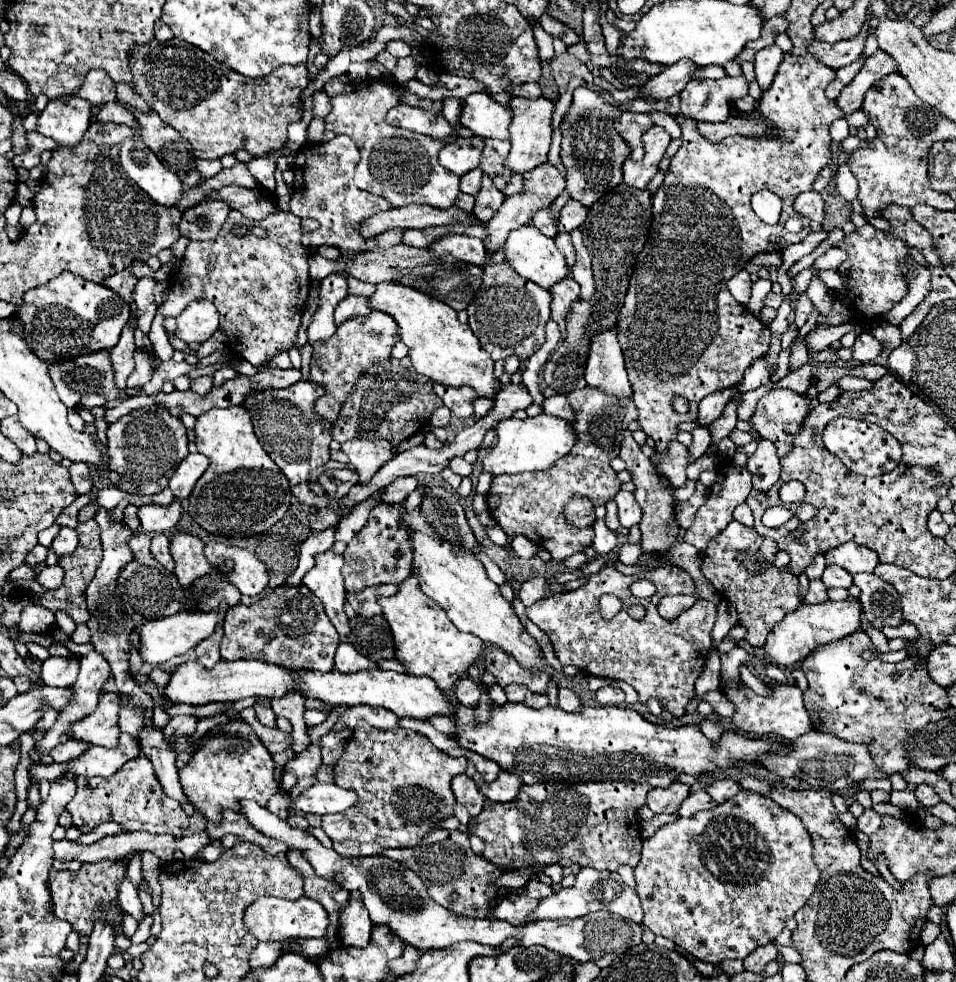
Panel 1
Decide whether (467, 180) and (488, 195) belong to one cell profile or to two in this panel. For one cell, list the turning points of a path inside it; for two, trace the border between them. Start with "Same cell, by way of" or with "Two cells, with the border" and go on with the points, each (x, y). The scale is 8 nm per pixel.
Two cells, with the border (475, 197), (477, 197), (477, 194), (479, 193), (482, 184), (482, 177), (484, 175)

